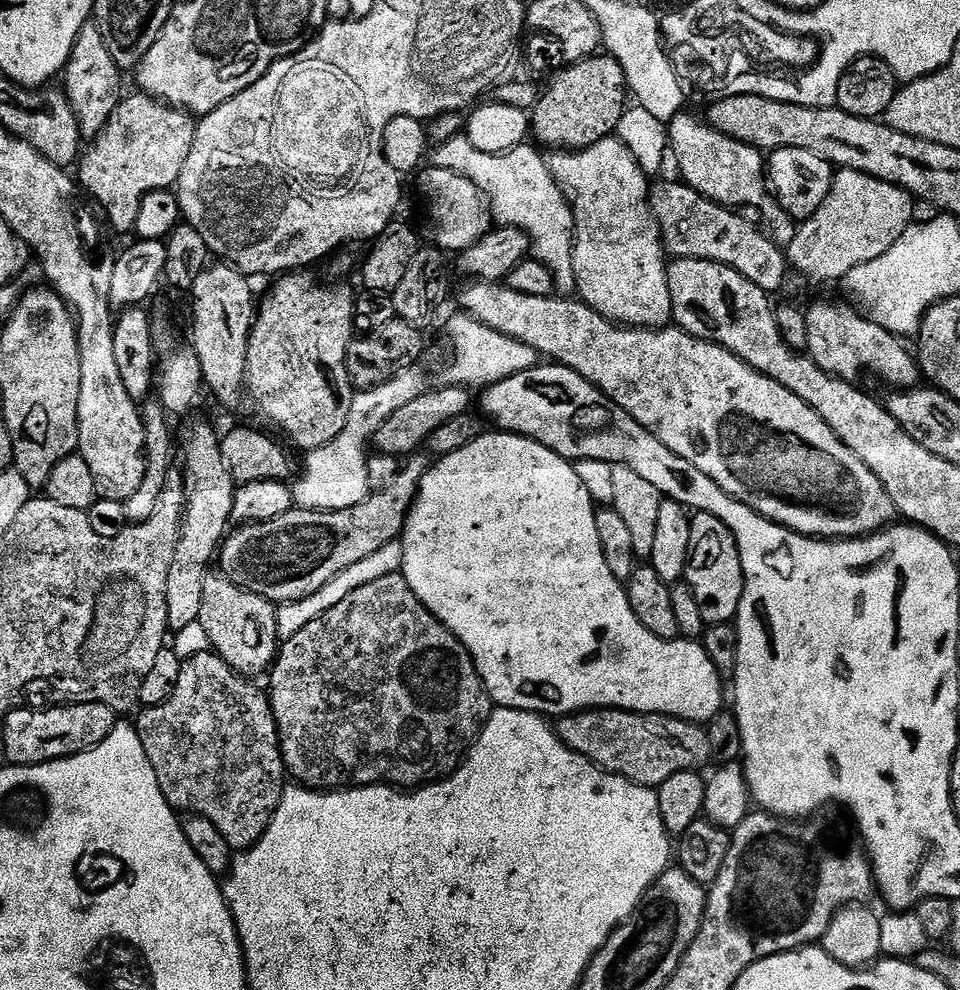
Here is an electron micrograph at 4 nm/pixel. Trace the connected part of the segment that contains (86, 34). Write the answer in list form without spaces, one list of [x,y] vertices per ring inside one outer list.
[[[88,19],[74,42],[74,50],[70,50],[68,65],[62,73],[62,91],[74,110],[78,130],[85,141],[95,140],[120,105],[120,76],[122,70],[116,65],[114,58],[110,58],[110,50],[106,50],[106,38],[102,38],[102,30],[95,19]]]

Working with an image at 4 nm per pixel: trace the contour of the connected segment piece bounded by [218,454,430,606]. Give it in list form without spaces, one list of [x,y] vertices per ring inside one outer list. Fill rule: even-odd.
[[[416,454],[401,467],[398,478],[386,490],[372,492],[358,506],[337,512],[315,512],[294,506],[270,522],[237,527],[225,535],[220,545],[219,571],[232,584],[277,606],[306,598],[322,590],[338,573],[401,539],[408,512],[420,489],[420,479],[429,467],[429,461]]]

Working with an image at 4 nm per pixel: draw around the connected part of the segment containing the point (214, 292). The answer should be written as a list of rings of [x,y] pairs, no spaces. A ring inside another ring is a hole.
[[[209,265],[190,289],[192,296],[192,340],[190,346],[198,354],[207,391],[216,395],[220,404],[236,408],[246,396],[246,354],[254,323],[252,288],[249,277],[231,265]]]

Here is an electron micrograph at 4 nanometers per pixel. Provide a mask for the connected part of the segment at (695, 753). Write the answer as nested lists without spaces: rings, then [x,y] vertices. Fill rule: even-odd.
[[[590,708],[586,712],[572,712],[568,716],[559,717],[558,720],[558,735],[562,743],[565,744],[570,750],[574,750],[578,754],[586,757],[591,764],[596,764],[604,772],[609,772],[615,776],[626,778],[635,784],[641,784],[653,790],[659,788],[662,782],[666,782],[666,778],[672,777],[679,772],[695,772],[703,769],[703,764],[706,765],[711,761],[712,755],[710,754],[710,738],[707,731],[699,724],[688,724],[685,720],[679,720],[673,716],[655,716],[654,714],[644,714],[643,712],[623,712],[620,708]]]

